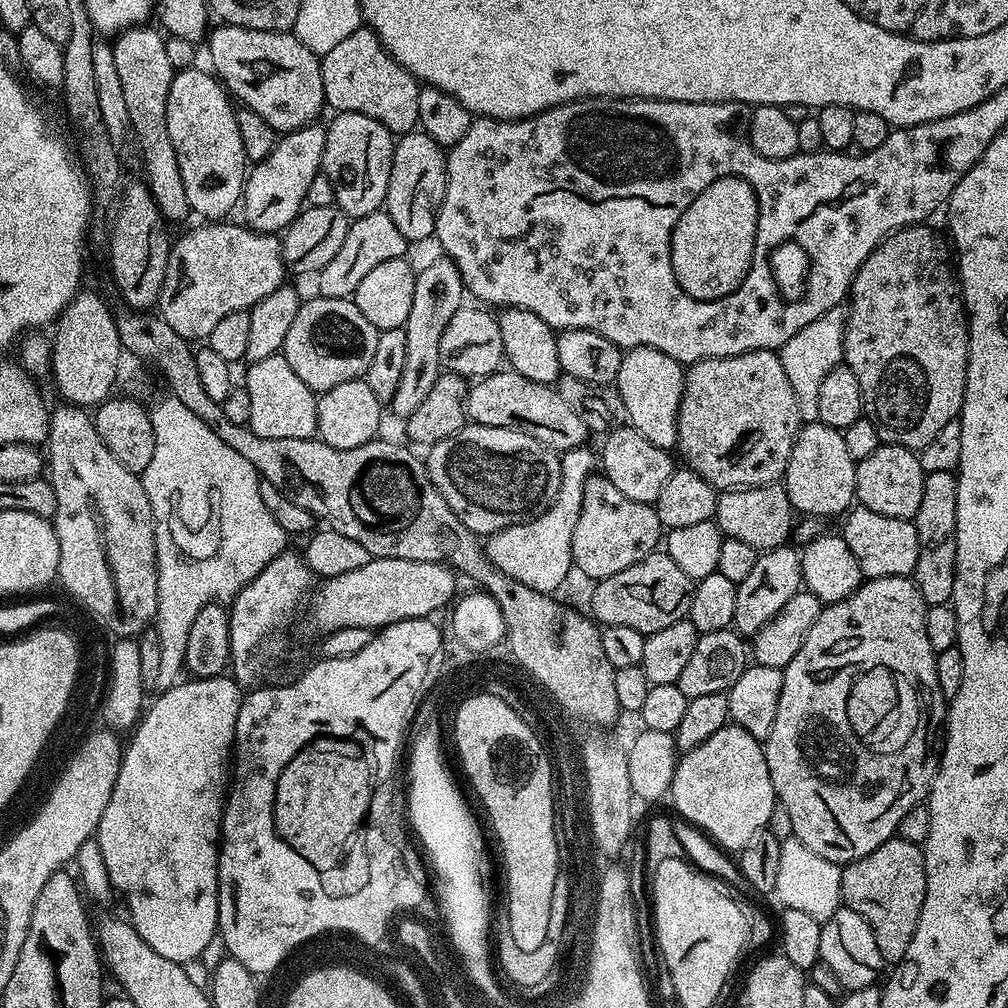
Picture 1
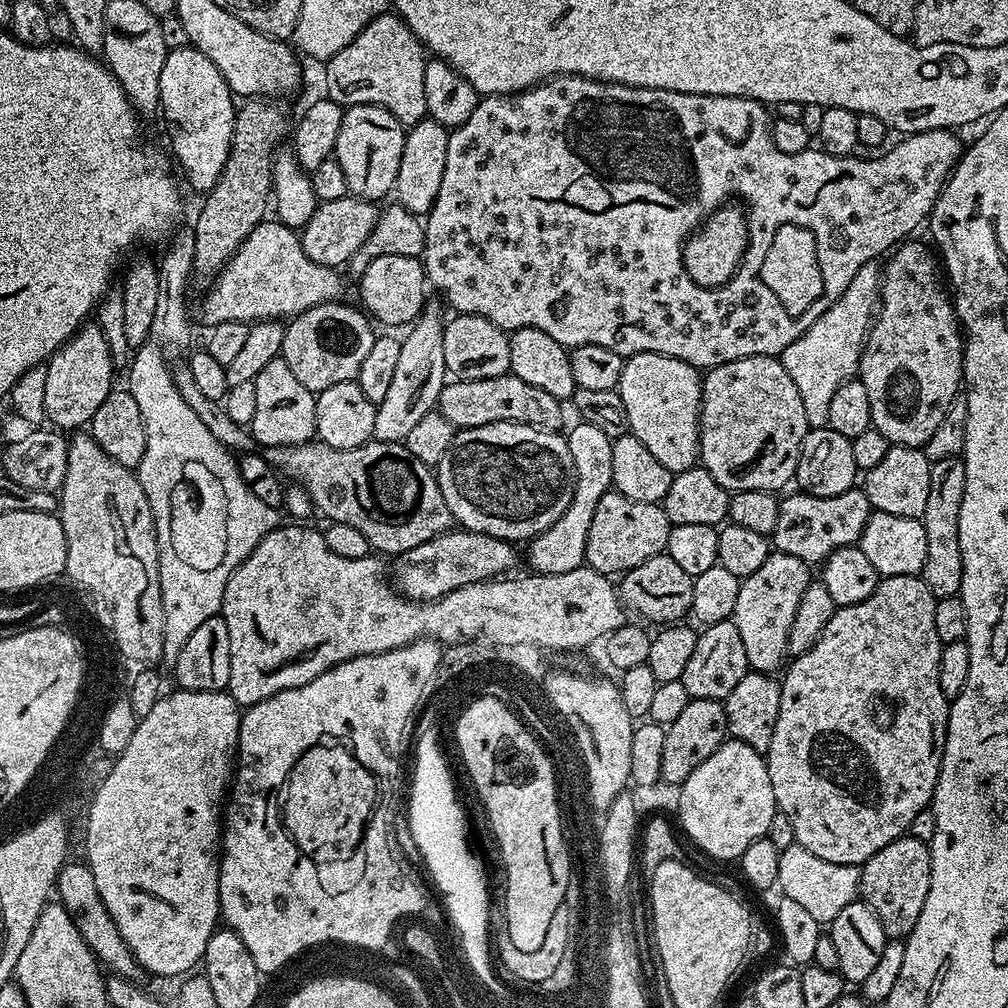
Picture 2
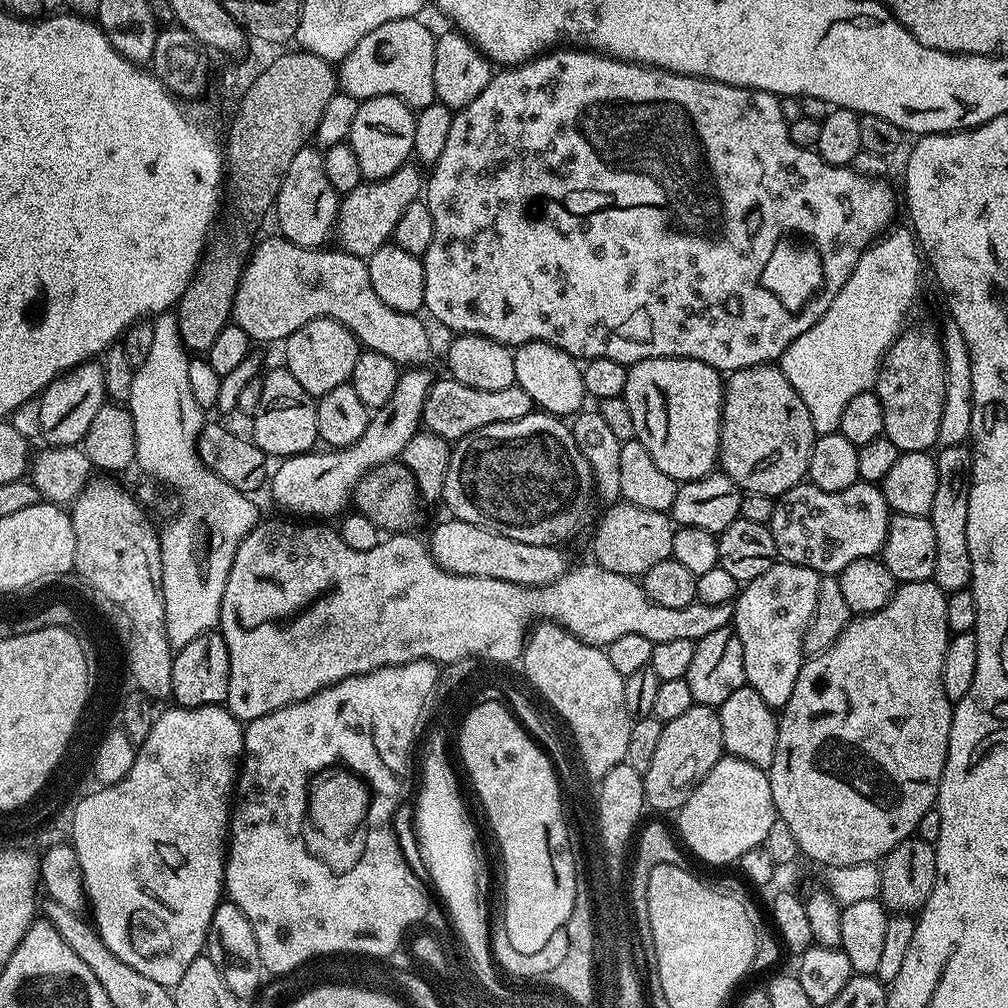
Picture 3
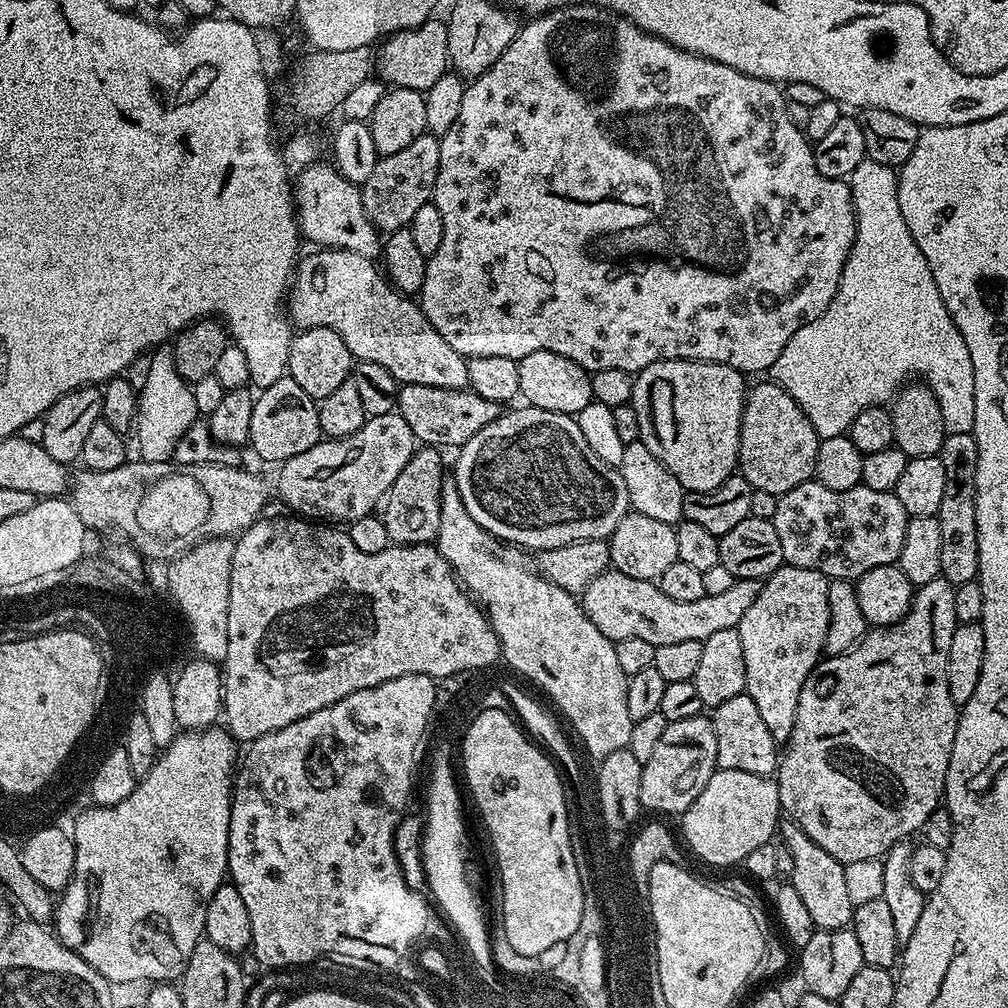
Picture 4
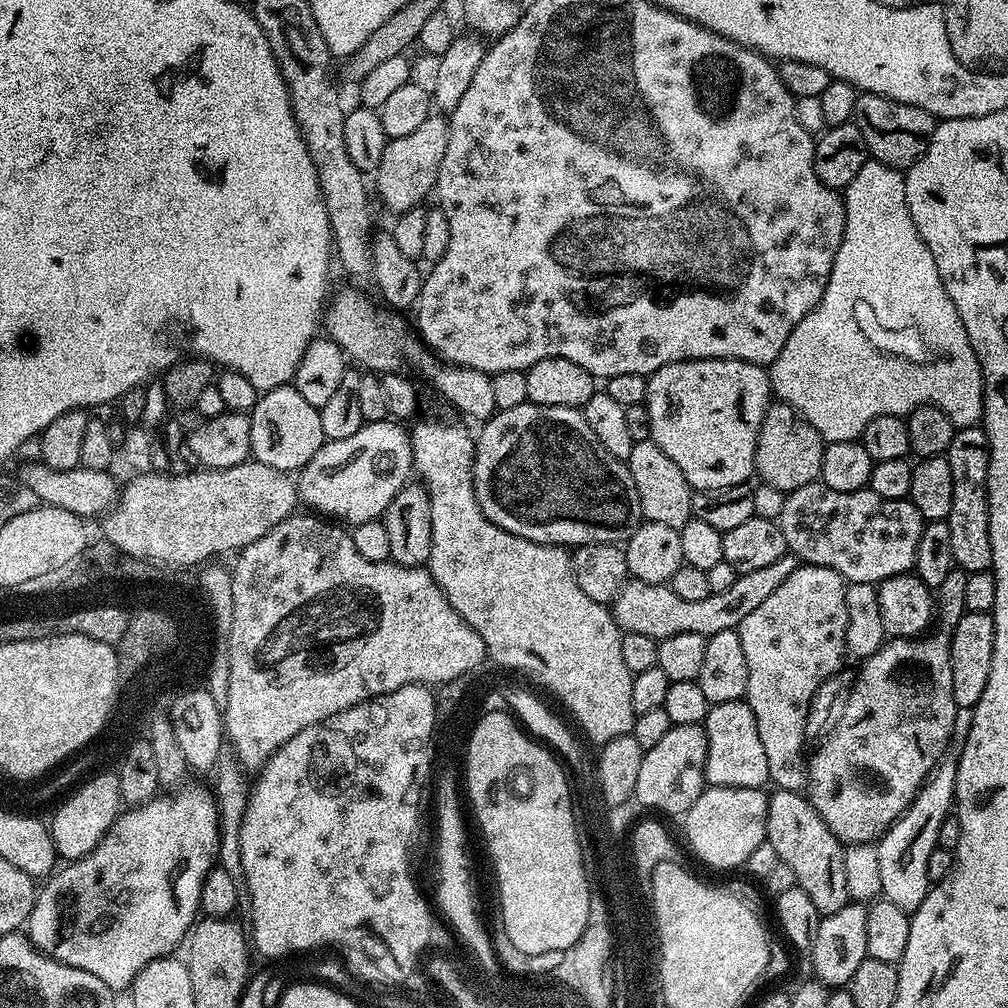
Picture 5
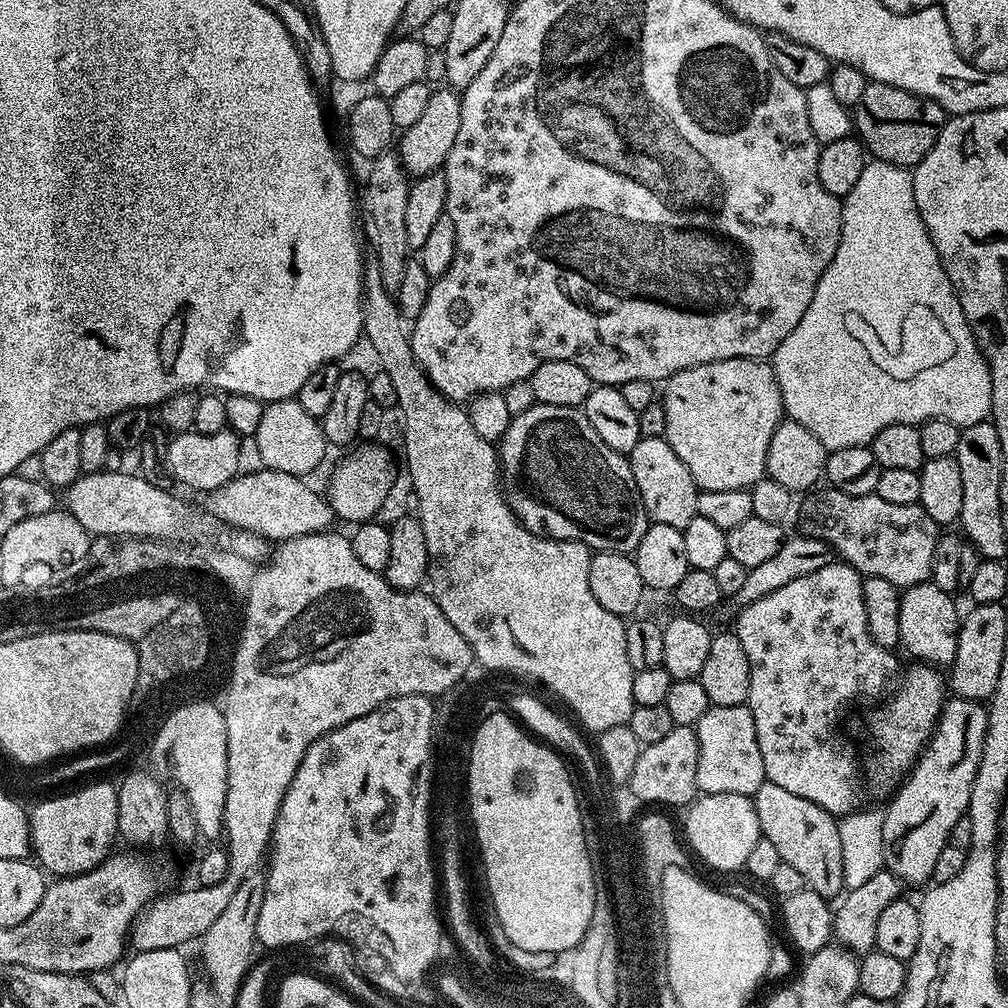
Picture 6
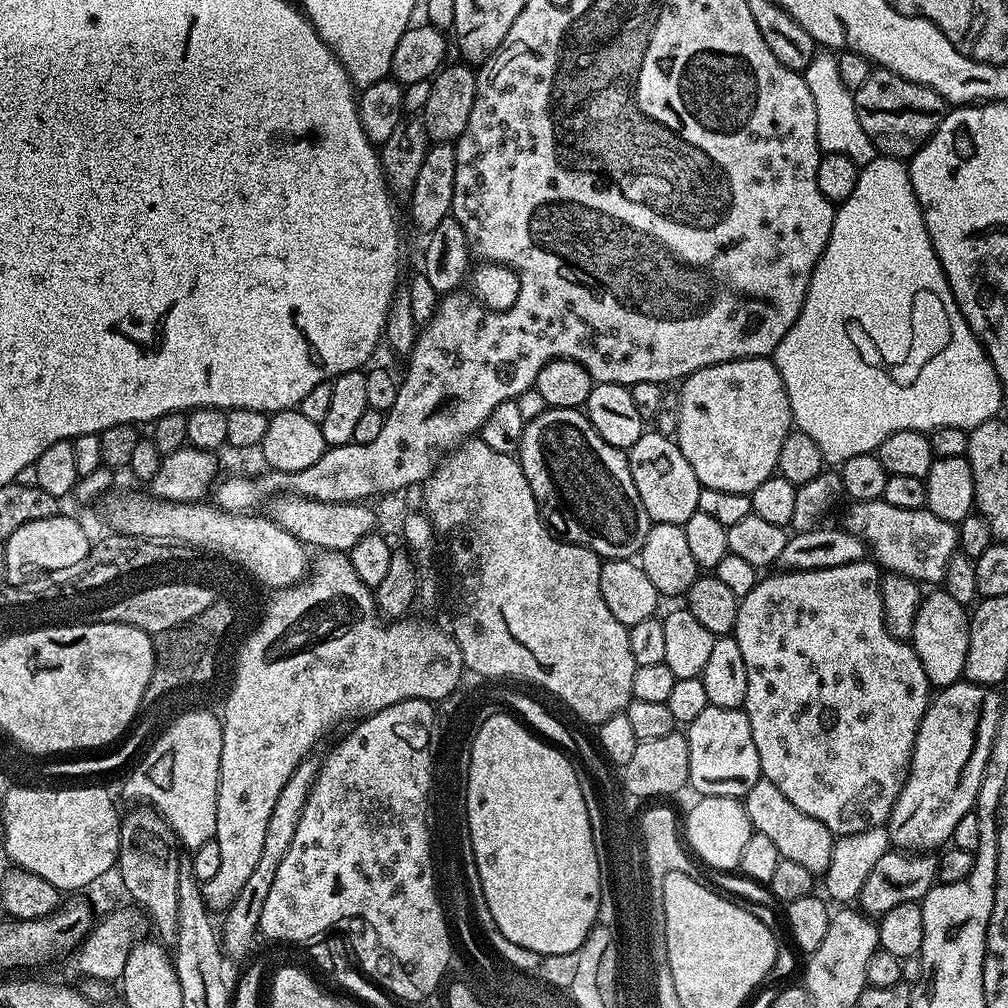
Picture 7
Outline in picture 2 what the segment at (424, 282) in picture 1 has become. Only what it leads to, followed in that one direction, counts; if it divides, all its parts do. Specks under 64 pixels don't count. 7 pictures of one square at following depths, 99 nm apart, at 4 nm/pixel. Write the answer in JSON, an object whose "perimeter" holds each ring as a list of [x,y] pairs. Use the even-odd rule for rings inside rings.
{"perimeter":[[[429,299],[425,303],[423,311],[409,327],[409,334],[401,339],[393,381],[385,398],[377,405],[373,432],[375,439],[401,443],[414,430],[416,423],[432,412],[439,403],[448,373],[444,362],[444,308],[441,301],[436,300]]]}

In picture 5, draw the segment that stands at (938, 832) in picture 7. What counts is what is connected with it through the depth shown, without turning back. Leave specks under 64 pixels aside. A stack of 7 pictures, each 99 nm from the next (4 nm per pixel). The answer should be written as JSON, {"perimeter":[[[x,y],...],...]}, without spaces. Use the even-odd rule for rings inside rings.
{"perimeter":[[[945,758],[928,775],[914,802],[910,802],[907,810],[884,831],[876,844],[882,896],[894,902],[898,910],[911,914],[922,906],[922,898],[926,898],[930,887],[930,854],[938,846],[938,830],[942,830],[942,822],[953,811],[955,799],[956,762],[955,759]]]}

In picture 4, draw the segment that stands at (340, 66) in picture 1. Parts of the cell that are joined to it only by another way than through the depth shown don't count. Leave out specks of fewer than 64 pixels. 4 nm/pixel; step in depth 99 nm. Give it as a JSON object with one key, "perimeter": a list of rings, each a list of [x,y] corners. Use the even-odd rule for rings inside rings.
{"perimeter":[[[430,18],[416,28],[393,32],[379,45],[374,56],[374,68],[379,79],[393,88],[409,88],[415,92],[427,92],[438,78],[449,71],[448,25],[443,19]],[[384,44],[384,45],[383,45]],[[380,71],[380,73],[379,73]]]}

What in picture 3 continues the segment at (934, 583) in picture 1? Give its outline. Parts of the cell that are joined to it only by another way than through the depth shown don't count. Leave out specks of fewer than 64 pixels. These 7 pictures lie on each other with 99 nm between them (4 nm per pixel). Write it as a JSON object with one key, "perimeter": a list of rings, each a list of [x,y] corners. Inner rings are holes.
{"perimeter":[[[964,444],[941,447],[935,453],[938,466],[938,490],[934,494],[934,506],[930,517],[934,526],[934,542],[938,546],[938,558],[934,561],[932,579],[944,593],[957,592],[972,582],[970,546],[966,546],[966,510],[970,506],[972,485],[972,450]]]}

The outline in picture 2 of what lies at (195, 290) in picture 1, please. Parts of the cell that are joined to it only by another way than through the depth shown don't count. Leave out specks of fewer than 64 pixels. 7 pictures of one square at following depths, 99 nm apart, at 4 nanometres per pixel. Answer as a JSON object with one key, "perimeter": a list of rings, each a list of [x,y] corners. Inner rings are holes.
{"perimeter":[[[265,218],[258,227],[242,242],[242,246],[230,258],[230,262],[215,277],[212,289],[204,300],[200,312],[204,315],[205,325],[222,322],[242,322],[251,325],[258,320],[279,320],[291,318],[310,310],[319,304],[330,304],[341,299],[344,284],[340,281],[341,273],[334,268],[327,268],[314,262],[300,244],[300,237],[293,229],[280,223],[275,218]]]}

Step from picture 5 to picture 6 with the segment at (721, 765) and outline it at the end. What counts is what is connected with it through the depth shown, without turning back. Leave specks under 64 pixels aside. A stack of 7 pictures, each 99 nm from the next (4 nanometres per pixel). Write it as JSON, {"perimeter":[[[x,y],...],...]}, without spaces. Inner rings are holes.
{"perimeter":[[[747,704],[710,706],[694,727],[698,738],[697,789],[704,794],[755,796],[766,781],[758,734],[754,734],[754,714],[750,714]]]}

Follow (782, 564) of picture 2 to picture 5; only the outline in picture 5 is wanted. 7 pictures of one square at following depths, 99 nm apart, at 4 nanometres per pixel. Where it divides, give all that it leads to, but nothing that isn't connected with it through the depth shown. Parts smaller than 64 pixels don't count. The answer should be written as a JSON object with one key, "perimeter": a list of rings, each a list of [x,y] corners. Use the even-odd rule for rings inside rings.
{"perimeter":[[[801,563],[770,598],[765,598],[751,614],[742,618],[738,631],[748,671],[746,703],[754,710],[754,722],[758,722],[758,738],[762,738],[766,753],[769,781],[776,788],[800,792],[808,782],[804,731],[808,728],[812,699],[820,684],[826,683],[846,661],[846,581],[826,566]]]}

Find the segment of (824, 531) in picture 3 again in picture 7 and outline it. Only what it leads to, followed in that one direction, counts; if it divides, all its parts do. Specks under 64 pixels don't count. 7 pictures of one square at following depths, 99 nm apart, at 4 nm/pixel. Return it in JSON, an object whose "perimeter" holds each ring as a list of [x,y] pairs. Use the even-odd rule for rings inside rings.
{"perimeter":[[[883,498],[878,500],[857,500],[851,505],[848,517],[842,520],[843,527],[853,532],[858,539],[864,541],[871,559],[879,564],[881,569],[888,572],[897,572],[908,576],[921,585],[936,586],[941,583],[946,574],[946,566],[950,558],[958,550],[958,528],[957,525],[938,518],[928,507],[918,510],[901,510],[898,506],[890,506]]]}

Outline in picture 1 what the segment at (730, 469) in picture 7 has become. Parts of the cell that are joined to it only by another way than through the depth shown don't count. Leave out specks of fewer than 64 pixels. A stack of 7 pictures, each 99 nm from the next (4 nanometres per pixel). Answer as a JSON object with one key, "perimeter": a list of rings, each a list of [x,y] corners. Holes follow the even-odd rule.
{"perimeter":[[[650,346],[627,349],[618,366],[614,386],[622,394],[622,402],[626,402],[627,423],[636,428],[646,442],[654,442],[654,446],[659,448],[676,448],[676,419],[682,402],[685,371],[685,365],[670,358],[670,354],[662,354],[662,350],[654,350]]]}

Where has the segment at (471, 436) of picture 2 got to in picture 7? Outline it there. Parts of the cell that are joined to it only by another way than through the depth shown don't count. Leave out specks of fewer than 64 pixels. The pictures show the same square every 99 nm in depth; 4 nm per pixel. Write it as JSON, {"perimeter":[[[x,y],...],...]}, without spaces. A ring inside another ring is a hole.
{"perimeter":[[[547,407],[542,414],[527,421],[524,437],[520,439],[518,459],[549,528],[560,530],[564,524],[571,543],[581,544],[601,558],[627,560],[639,553],[646,542],[650,521],[646,506],[642,506],[642,498],[638,498],[634,478],[630,478],[627,455],[603,440],[581,409]]]}

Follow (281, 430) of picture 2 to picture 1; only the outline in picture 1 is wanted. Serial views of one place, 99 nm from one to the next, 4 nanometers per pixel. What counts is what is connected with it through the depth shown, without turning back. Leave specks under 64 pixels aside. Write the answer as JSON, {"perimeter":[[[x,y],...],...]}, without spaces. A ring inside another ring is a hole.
{"perimeter":[[[282,354],[262,358],[262,362],[248,364],[243,388],[250,396],[250,416],[248,427],[258,438],[306,438],[313,439],[316,431],[317,393],[290,370],[290,362]]]}

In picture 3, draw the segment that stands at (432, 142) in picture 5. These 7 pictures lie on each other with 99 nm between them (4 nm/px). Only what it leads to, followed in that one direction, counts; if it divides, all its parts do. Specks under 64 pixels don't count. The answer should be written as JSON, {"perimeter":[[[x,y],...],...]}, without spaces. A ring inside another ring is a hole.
{"perimeter":[[[409,162],[398,170],[394,170],[394,174],[390,174],[386,178],[362,182],[354,190],[343,193],[340,210],[336,214],[336,223],[334,225],[335,239],[340,239],[339,247],[343,251],[367,258],[374,254],[374,250],[378,250],[383,244],[389,243],[395,237],[396,227],[402,218],[402,214],[406,214],[406,210],[413,202],[421,199],[426,180],[423,175],[420,177],[419,170],[421,171],[415,163]]]}

